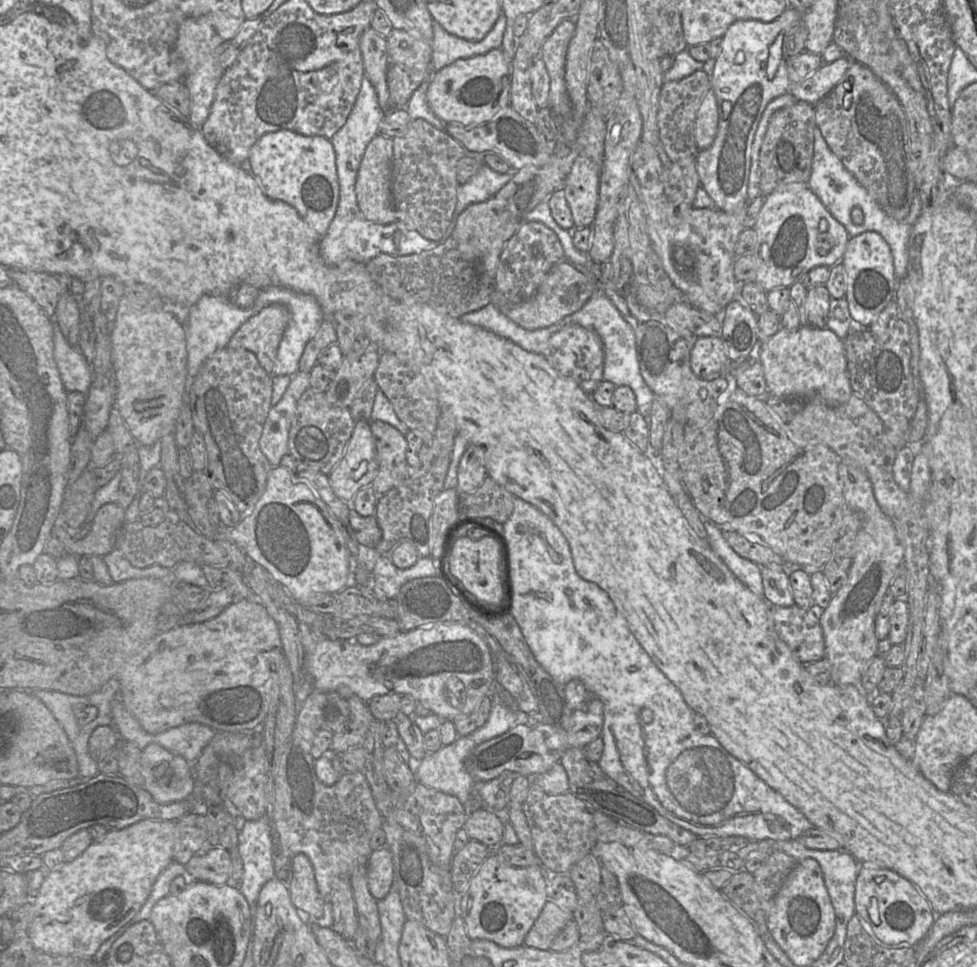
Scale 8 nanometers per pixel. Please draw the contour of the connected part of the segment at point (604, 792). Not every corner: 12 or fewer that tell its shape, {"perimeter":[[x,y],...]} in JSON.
{"perimeter":[[585,748],[560,762],[569,791],[616,822],[680,848],[697,838],[607,776]]}

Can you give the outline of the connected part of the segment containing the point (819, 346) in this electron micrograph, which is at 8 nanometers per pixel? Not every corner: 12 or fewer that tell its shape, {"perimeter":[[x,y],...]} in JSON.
{"perimeter":[[782,327],[759,344],[767,390],[853,394],[843,340],[828,328]]}

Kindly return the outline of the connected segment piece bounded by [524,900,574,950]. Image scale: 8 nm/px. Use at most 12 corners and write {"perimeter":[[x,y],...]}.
{"perimeter":[[548,900],[524,945],[549,950],[573,913]]}

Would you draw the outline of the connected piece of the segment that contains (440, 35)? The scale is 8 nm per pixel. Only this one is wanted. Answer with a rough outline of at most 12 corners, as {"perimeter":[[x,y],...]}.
{"perimeter":[[501,14],[485,38],[468,41],[433,21],[432,72],[502,48]]}

